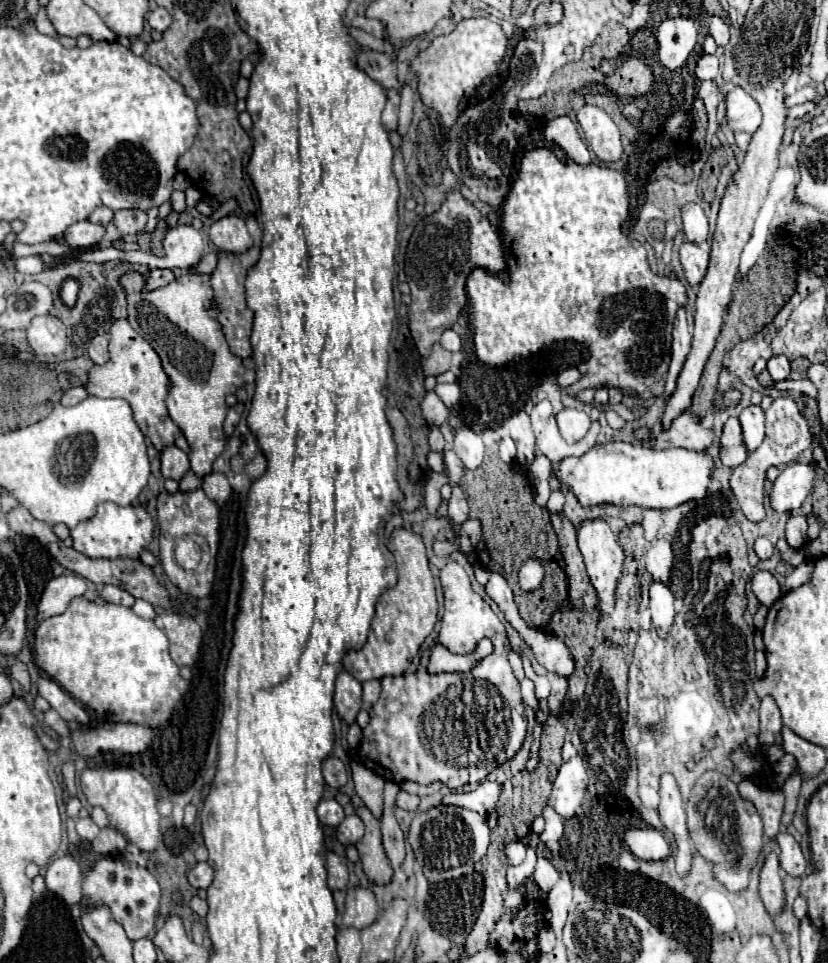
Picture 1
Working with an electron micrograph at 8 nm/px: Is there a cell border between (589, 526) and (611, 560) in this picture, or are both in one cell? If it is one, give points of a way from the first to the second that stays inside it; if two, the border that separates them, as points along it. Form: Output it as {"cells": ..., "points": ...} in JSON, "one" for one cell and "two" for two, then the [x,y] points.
{"cells":"one","points":[[595,544]]}

